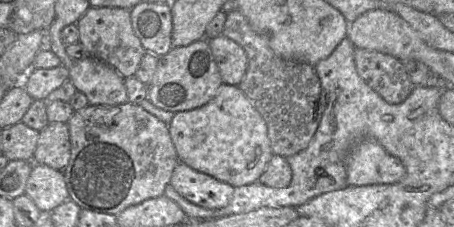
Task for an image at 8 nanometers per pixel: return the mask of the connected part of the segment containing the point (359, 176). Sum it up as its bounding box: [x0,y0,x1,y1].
[346,139,404,186]

